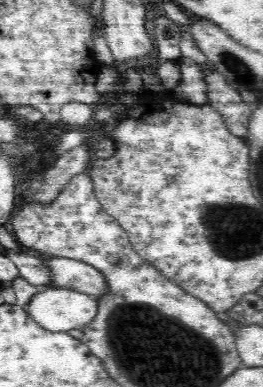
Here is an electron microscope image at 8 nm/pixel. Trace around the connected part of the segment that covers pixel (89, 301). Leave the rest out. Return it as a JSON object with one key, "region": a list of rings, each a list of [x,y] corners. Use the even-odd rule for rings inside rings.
{"region":[[[44,288],[25,306],[29,317],[51,332],[86,327],[95,318],[97,298],[71,288]]]}

